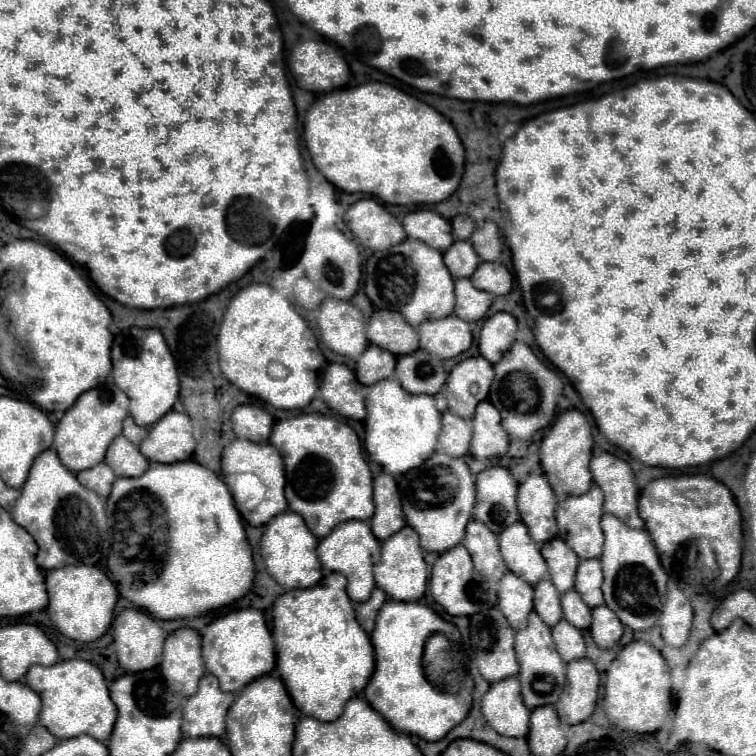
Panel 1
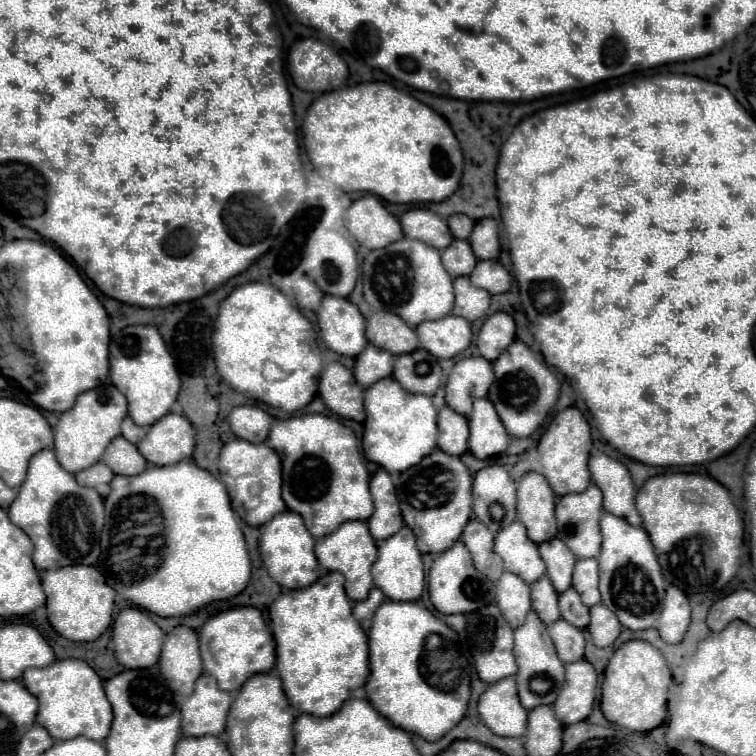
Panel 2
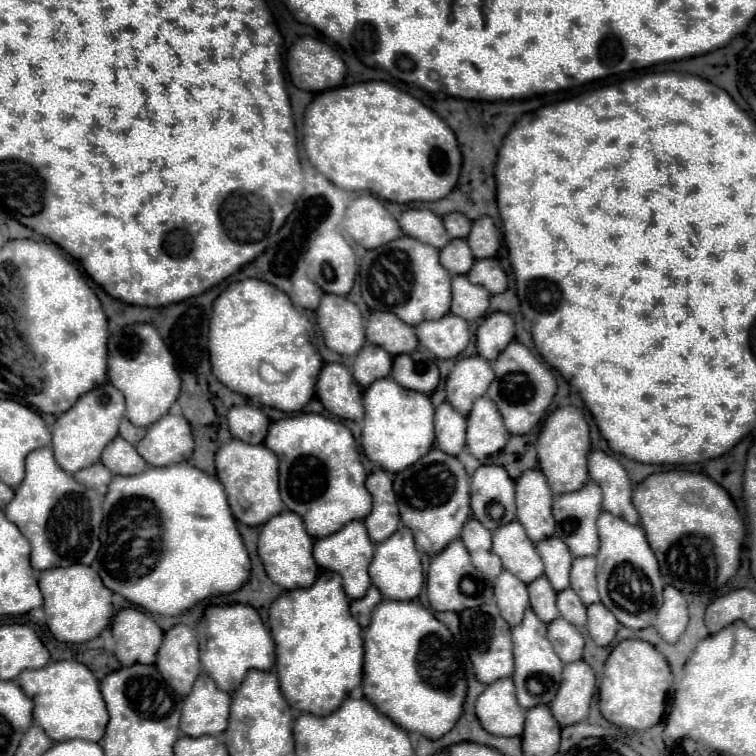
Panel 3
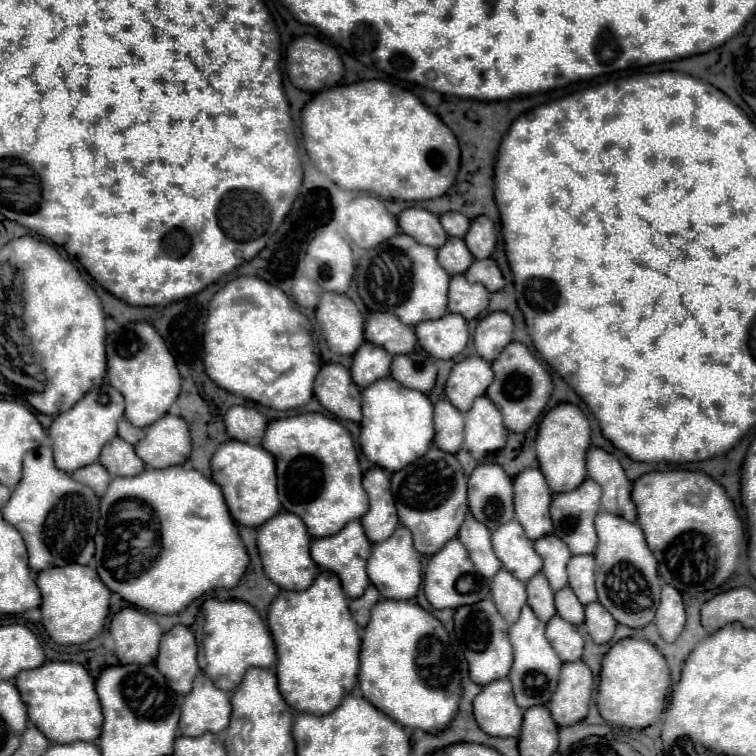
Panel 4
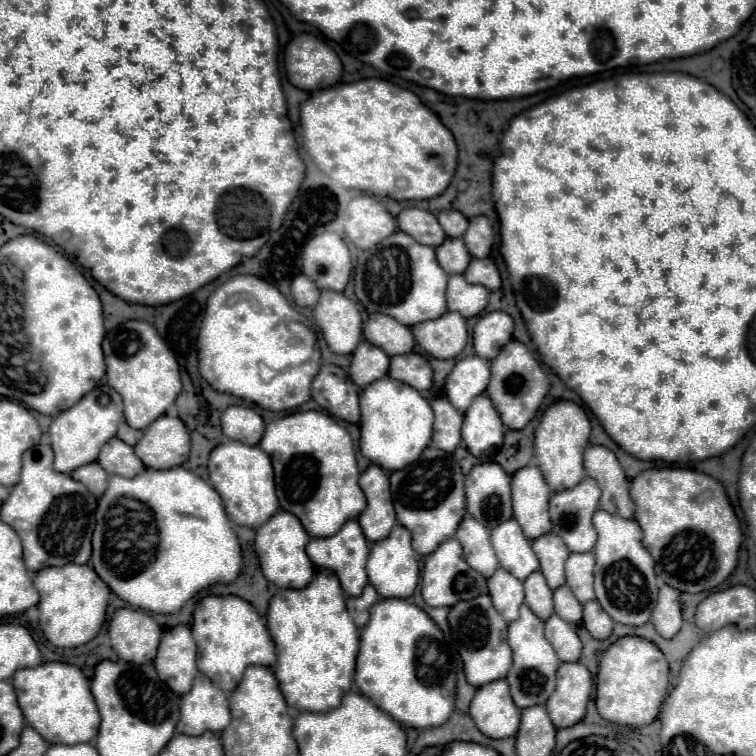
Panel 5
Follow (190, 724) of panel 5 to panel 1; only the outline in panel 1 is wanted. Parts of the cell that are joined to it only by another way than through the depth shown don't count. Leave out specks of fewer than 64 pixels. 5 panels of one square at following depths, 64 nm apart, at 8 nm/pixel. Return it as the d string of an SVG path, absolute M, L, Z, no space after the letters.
M204 674L198 684L196 694L186 698L186 704L180 708L182 714L182 732L186 736L222 736L226 730L226 712L234 702L234 694L222 692L218 688L218 678L212 674Z

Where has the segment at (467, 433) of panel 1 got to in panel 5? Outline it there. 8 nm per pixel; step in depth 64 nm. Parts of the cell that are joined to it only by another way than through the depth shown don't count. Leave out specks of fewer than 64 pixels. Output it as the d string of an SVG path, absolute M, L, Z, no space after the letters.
M446 398L432 400L434 410L434 436L432 444L448 454L452 454L460 444L460 428L462 428L462 412L456 410Z

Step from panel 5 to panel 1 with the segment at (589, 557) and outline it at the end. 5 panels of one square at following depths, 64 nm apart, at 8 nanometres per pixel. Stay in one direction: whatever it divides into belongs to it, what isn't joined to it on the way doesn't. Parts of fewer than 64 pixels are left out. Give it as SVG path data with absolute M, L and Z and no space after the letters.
M590 558L590 560L580 560L578 572L576 572L576 586L574 590L582 596L582 602L590 608L604 604L602 598L602 570L600 570L600 560Z

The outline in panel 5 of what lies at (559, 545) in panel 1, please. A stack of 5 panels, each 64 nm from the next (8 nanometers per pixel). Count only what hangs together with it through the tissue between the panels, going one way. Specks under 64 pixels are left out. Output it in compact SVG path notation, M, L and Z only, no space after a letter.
M550 532L544 534L544 538L532 540L532 550L536 550L536 556L540 558L540 570L548 578L548 586L552 586L552 590L560 588L564 584L564 562L570 556L568 546Z

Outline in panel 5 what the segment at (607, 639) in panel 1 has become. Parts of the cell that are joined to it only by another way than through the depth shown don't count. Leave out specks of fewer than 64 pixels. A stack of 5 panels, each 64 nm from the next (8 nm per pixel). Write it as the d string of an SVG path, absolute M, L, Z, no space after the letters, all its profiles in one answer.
M592 600L584 604L584 626L596 640L606 640L612 634L614 622L612 618L608 618L608 614L604 614L602 606Z

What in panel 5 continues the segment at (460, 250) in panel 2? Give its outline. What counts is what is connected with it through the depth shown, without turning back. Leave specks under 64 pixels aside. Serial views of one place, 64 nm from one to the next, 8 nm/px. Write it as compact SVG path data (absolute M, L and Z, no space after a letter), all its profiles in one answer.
M446 238L436 248L436 258L448 274L462 274L472 260L472 256L468 254L462 238Z

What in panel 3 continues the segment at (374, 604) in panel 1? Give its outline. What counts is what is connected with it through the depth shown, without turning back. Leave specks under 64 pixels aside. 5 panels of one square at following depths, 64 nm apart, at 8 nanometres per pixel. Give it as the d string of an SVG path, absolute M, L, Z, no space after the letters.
M370 586L368 588L368 594L360 600L352 600L350 604L350 610L352 610L352 616L358 620L358 624L362 628L366 628L370 624L370 616L372 616L372 610L374 606L382 600L382 594L376 590L376 586Z

